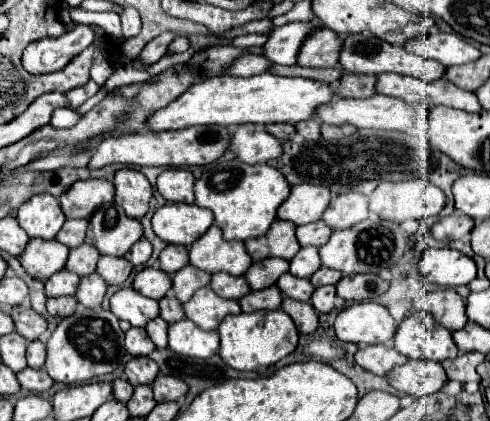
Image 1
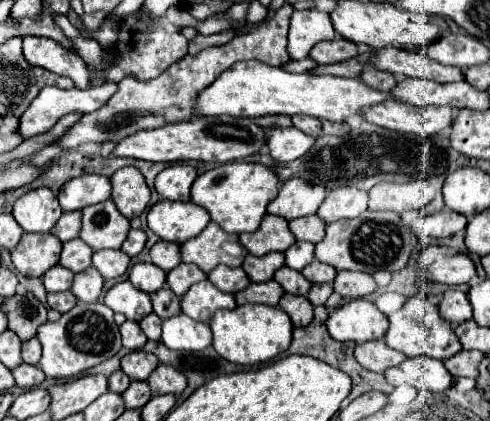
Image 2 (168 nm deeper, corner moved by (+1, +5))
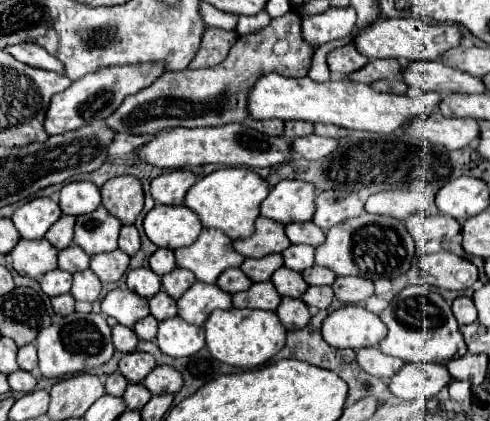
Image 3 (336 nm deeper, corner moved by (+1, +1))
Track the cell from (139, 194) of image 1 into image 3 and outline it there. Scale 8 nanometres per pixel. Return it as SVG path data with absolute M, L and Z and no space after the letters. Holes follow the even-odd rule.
M120 175L110 179L102 189L102 205L122 221L122 225L134 225L144 207L142 183L132 175Z

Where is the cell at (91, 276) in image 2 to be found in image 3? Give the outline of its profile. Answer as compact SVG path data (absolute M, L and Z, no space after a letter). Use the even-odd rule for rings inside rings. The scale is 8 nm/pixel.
M80 271L74 275L74 283L72 283L72 297L76 301L96 301L100 295L100 279L90 271Z

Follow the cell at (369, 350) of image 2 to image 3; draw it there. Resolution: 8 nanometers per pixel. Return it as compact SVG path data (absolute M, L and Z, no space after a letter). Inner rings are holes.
M366 347L366 349L358 349L356 351L356 361L358 365L374 375L374 377L380 377L380 379L390 379L396 371L400 371L400 367L404 365L402 359L398 357L390 357L390 355L384 355L378 347Z

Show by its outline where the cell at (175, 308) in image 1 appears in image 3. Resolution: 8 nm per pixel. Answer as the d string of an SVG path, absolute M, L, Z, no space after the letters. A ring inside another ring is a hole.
M158 291L152 299L150 299L150 313L158 319L158 321L164 321L164 319L170 319L178 313L176 309L176 301L166 293L166 291Z

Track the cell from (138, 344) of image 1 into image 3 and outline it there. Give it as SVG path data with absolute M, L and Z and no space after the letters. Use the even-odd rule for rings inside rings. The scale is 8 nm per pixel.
M116 325L112 329L112 341L114 341L116 351L122 351L122 353L132 353L138 347L138 337L134 329L124 327L124 325Z

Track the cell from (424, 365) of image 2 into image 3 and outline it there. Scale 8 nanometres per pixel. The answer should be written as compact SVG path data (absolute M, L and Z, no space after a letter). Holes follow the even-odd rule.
M406 363L392 379L390 391L402 399L430 399L452 381L448 369L438 363Z

